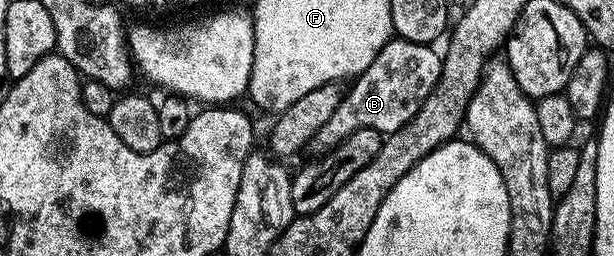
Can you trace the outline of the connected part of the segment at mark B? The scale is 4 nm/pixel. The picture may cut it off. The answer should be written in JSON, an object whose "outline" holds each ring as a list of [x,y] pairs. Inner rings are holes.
{"outline":[[[401,39],[388,42],[369,67],[353,78],[351,85],[354,86],[345,90],[345,97],[331,119],[316,133],[312,142],[315,154],[331,153],[348,135],[361,129],[374,129],[385,135],[411,121],[436,87],[442,70],[442,57],[434,48],[433,44],[421,45]]]}

